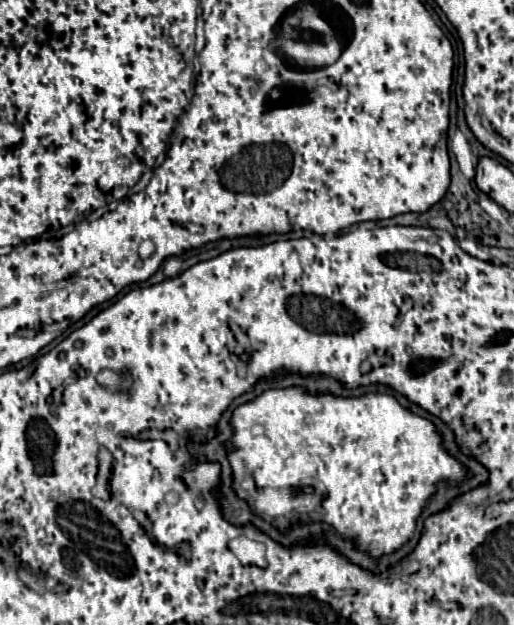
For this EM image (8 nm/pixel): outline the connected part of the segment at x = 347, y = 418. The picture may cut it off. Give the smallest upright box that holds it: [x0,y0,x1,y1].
[229,388,467,558]

